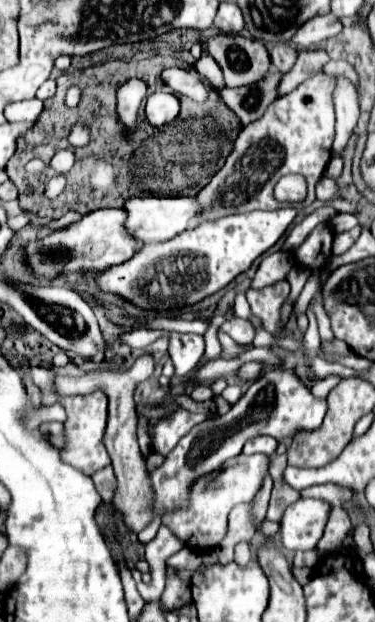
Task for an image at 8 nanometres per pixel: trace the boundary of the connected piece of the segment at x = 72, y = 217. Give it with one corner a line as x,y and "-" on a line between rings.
69,211
69,213
65,213
61,219
57,219
57,221
49,223
49,227
53,227
53,229
63,229
63,227
69,227
71,223
77,223
77,221
81,221
83,217
85,217
83,213
77,213
77,211

